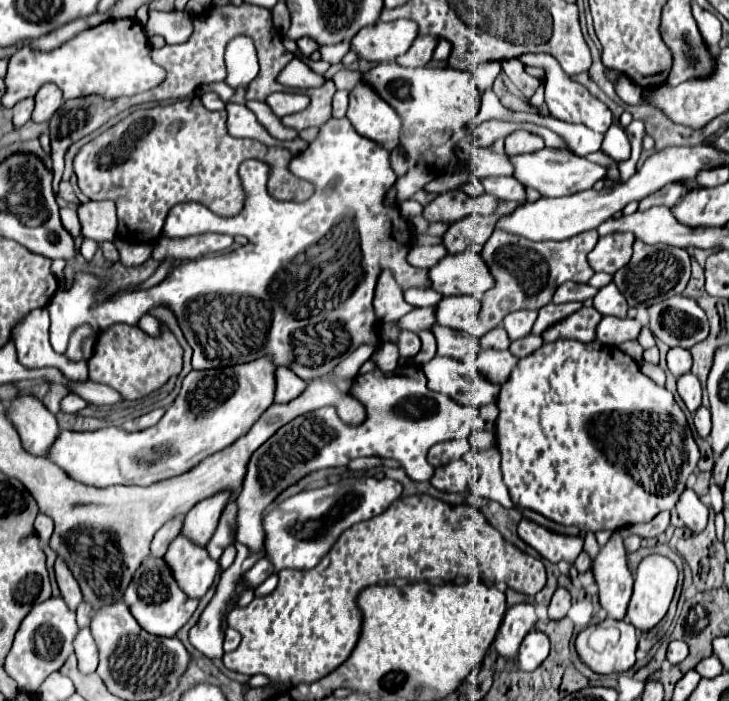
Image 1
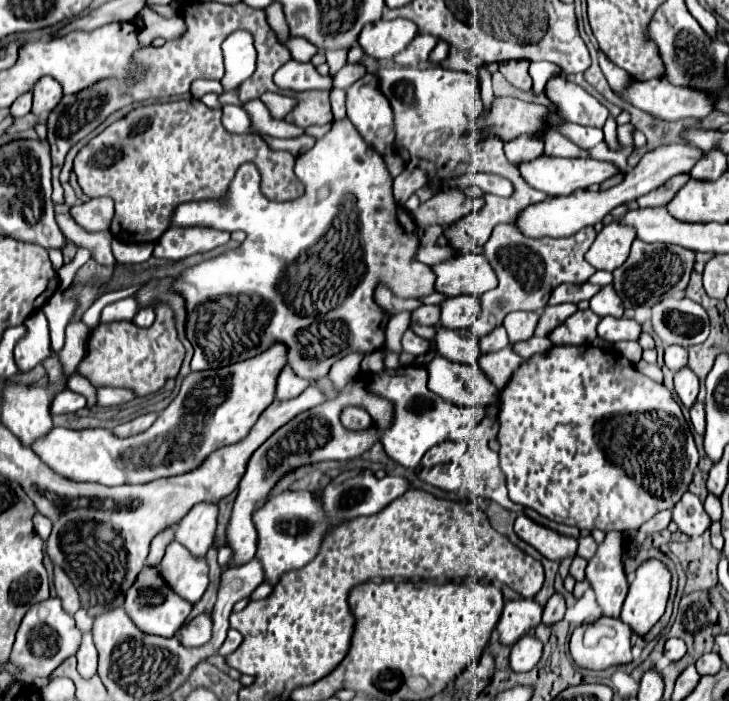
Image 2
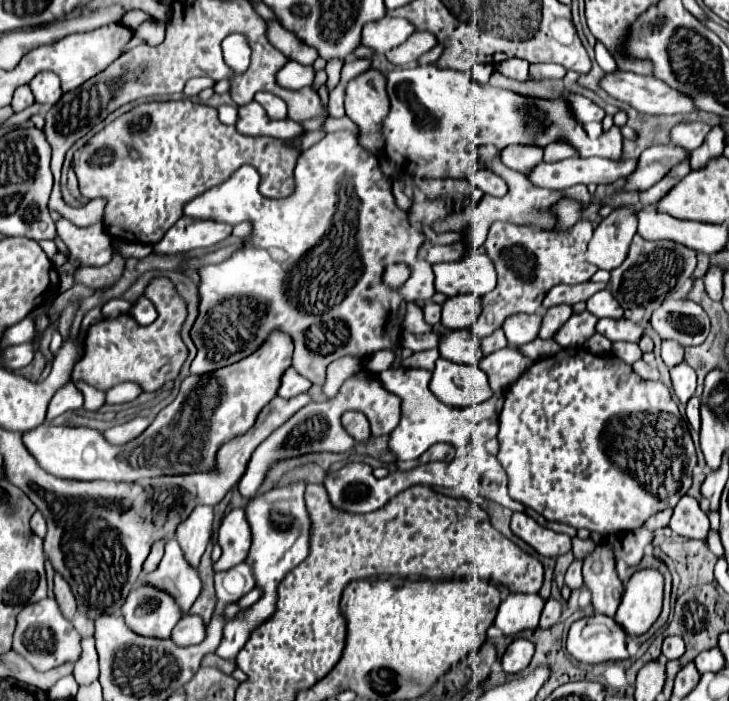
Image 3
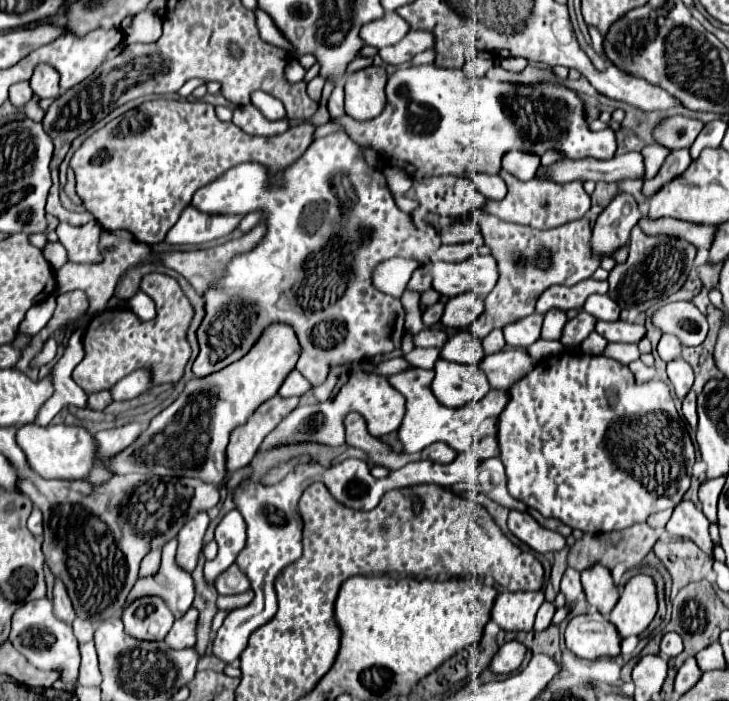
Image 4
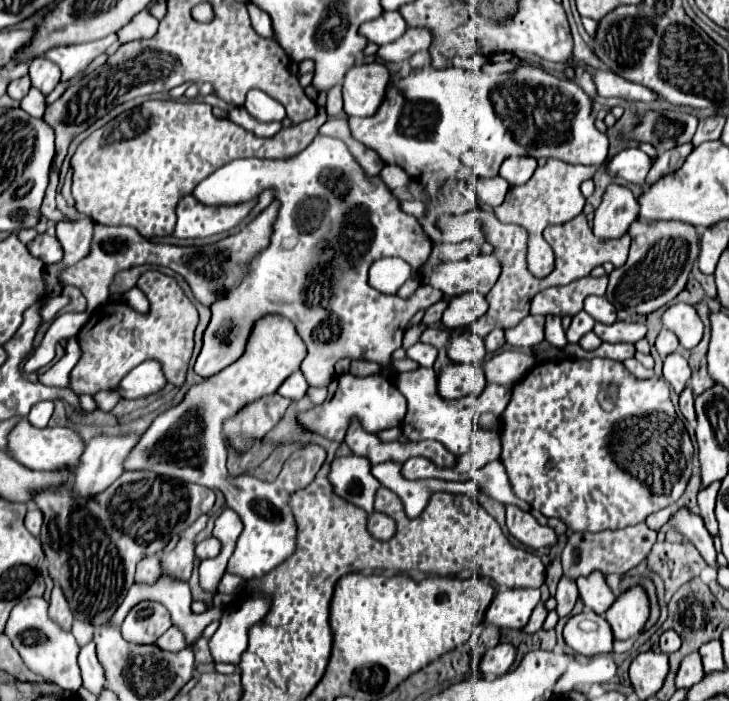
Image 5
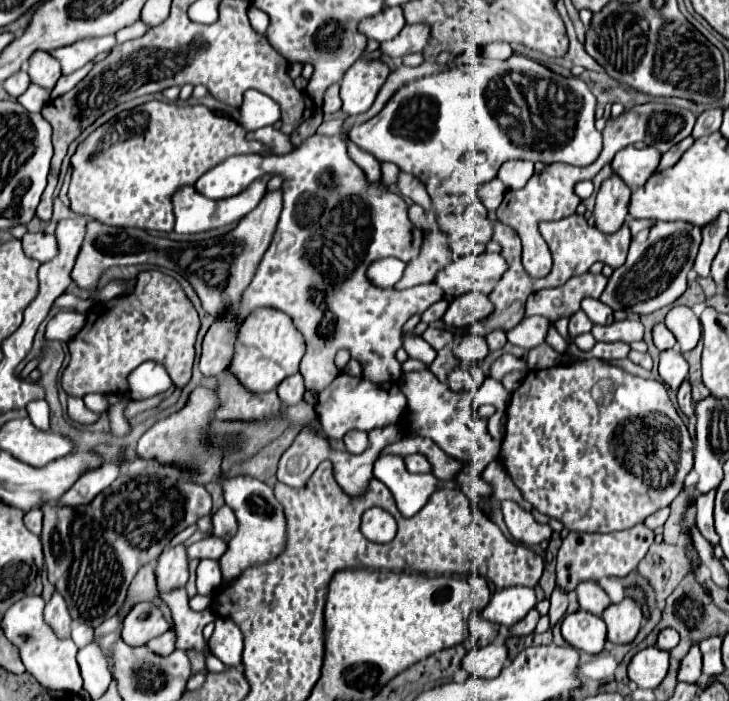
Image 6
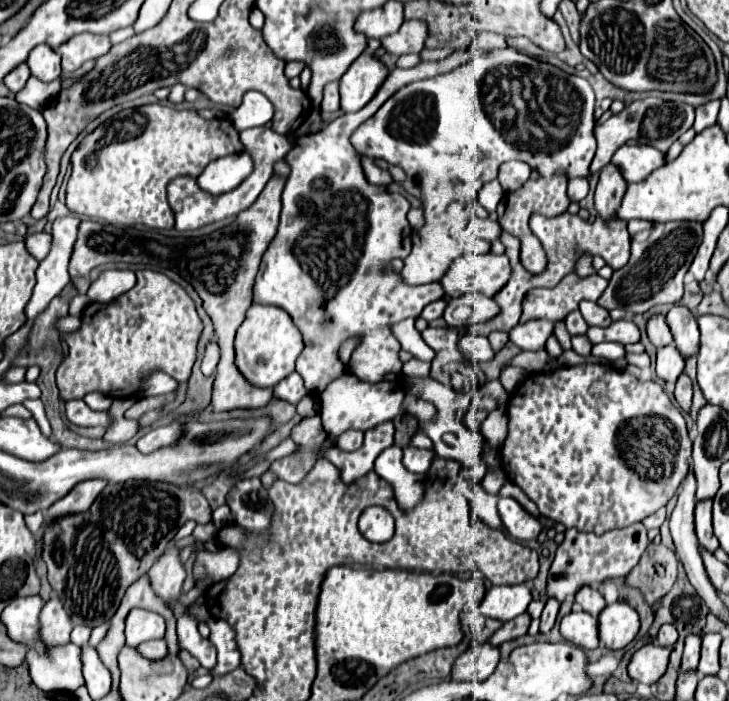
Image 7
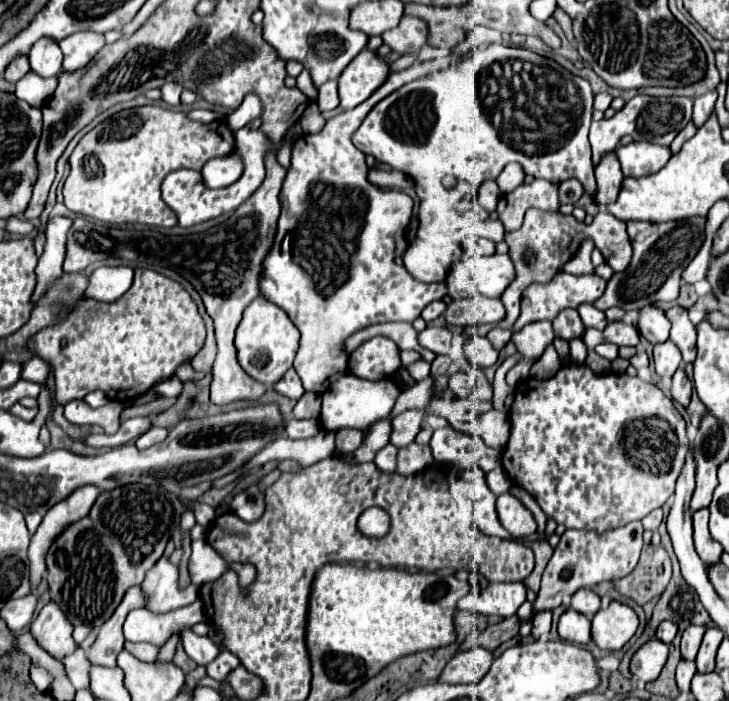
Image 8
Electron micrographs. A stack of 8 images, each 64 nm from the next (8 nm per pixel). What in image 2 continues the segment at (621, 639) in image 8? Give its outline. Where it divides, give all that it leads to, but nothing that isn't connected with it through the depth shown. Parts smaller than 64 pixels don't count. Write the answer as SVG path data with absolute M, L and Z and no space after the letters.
M646 560L644 564L638 566L636 578L628 586L628 594L626 594L626 600L622 604L620 620L624 624L628 624L634 634L638 634L638 636L648 634L648 630L664 614L668 592L670 592L670 572L668 572L668 568L662 562L658 562L658 560Z

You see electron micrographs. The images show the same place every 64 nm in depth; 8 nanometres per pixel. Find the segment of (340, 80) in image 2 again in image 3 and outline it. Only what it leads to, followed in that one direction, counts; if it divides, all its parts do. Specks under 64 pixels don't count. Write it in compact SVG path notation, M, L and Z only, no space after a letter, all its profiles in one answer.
M352 58L352 60L348 60L344 64L344 68L342 68L342 82L344 84L350 82L352 78L356 78L362 72L366 72L368 68L370 68L370 60L366 60L366 58Z

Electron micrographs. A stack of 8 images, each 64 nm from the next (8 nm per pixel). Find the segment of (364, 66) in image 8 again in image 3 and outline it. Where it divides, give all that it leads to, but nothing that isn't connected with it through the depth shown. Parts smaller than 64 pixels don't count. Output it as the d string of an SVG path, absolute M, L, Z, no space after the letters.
M370 68L352 78L346 86L346 116L360 128L360 144L378 154L384 148L380 138L380 124L388 114L386 78L382 72Z

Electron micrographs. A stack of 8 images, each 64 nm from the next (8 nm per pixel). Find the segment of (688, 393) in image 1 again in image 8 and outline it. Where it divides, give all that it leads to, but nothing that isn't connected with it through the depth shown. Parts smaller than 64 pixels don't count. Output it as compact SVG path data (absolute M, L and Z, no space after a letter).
M660 342L654 346L654 364L656 364L656 374L664 380L672 378L672 372L680 366L682 356L676 344L672 342Z

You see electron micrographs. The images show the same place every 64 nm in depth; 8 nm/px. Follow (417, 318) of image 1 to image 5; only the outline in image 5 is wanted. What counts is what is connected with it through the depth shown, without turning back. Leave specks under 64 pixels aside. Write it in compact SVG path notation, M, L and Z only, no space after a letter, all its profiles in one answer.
M440 300L440 302L436 302L436 304L432 304L426 312L424 312L424 318L422 318L422 322L426 324L426 326L430 326L430 324L436 324L436 322L440 322L440 318L442 318L442 312L446 310L446 300Z

